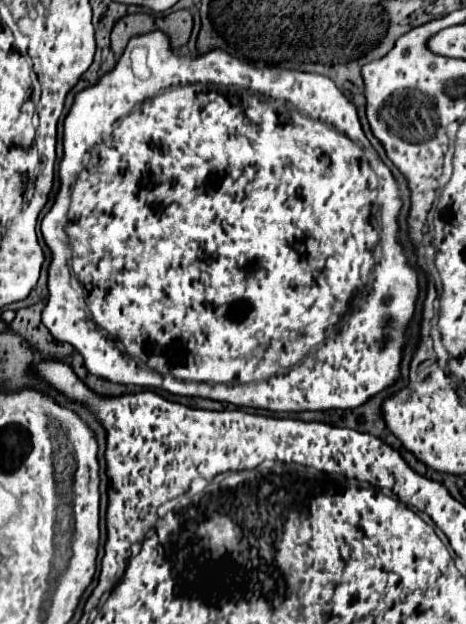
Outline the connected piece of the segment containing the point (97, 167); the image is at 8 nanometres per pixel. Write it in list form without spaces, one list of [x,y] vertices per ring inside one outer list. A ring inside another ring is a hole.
[[[150,32],[132,38],[114,70],[102,76],[98,84],[82,90],[75,97],[69,113],[64,120],[64,154],[59,164],[62,186],[54,206],[44,216],[40,226],[44,240],[52,250],[52,266],[48,274],[50,296],[46,308],[42,310],[42,322],[58,342],[68,342],[82,354],[88,372],[124,386],[134,384],[142,388],[160,388],[180,396],[202,396],[270,412],[356,408],[370,396],[396,382],[402,350],[384,348],[398,344],[400,338],[404,346],[404,330],[414,314],[418,296],[416,272],[408,266],[396,236],[396,218],[402,202],[398,198],[396,180],[366,138],[359,117],[356,116],[356,108],[348,104],[346,96],[340,94],[330,78],[320,74],[290,72],[280,66],[248,62],[236,56],[230,58],[230,54],[224,50],[212,50],[204,56],[178,56],[170,50],[168,38],[162,32]],[[70,164],[78,166],[72,168]],[[298,168],[310,170],[298,174]],[[376,246],[382,250],[378,264],[374,262]],[[372,270],[372,286],[362,300],[362,306],[354,310],[354,296],[368,284]],[[72,272],[88,292],[86,310],[82,309],[82,298],[72,288]],[[280,368],[290,368],[290,374],[278,374]]]

